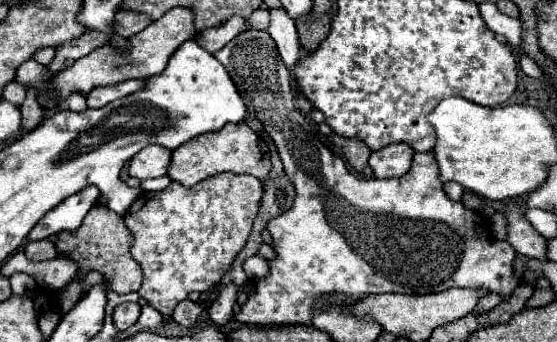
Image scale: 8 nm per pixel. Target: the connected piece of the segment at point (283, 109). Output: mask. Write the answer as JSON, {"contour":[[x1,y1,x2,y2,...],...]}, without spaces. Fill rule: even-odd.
{"contour":[[247,30,225,44,215,58,225,66,235,82,251,116,259,118,265,132,275,140,285,174,295,188,293,206,277,218,271,218,267,230,273,238,275,258,269,260,269,274,259,280,251,280,251,294,241,310,233,316,241,324,255,326,281,326,281,324,311,324,313,304,329,294,343,294,347,298,361,298,363,294,405,292,427,294,447,288,485,288,501,294,507,300,519,285,513,271,516,252,509,242,499,242,489,232,489,221,483,214,465,208,461,202,453,202,443,192,439,180,439,168,433,152,415,154,411,170,401,178,389,180,363,180,353,176,341,158,333,154,329,146,319,142,315,126,297,110,295,94,291,88,291,72,283,66,275,42,267,32],[459,216,469,220,459,226],[481,236,481,242,475,238]]}

